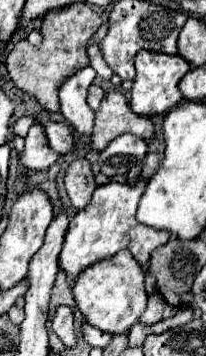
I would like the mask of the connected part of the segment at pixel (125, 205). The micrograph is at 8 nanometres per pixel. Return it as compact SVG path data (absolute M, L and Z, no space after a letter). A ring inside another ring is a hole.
M138 176L136 184L118 184L118 182L108 182L104 186L98 186L92 194L90 204L76 212L76 216L70 220L68 232L66 232L66 240L64 240L64 248L60 252L60 268L76 278L84 268L88 268L90 264L110 258L114 252L118 250L132 250L132 256L142 264L142 270L146 274L146 292L154 294L156 292L156 282L148 272L148 262L150 262L150 252L156 250L158 246L166 244L170 240L168 232L162 230L154 230L150 226L144 226L136 220L136 204L138 198L142 196L146 188L146 182Z

